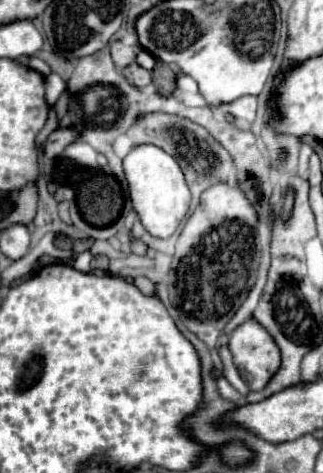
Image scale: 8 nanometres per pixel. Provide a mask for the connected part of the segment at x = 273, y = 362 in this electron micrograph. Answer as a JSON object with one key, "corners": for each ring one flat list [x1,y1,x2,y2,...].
{"corners":[[254,318,242,322,230,334,230,352,242,380,250,390,262,390,280,368,280,348]]}

